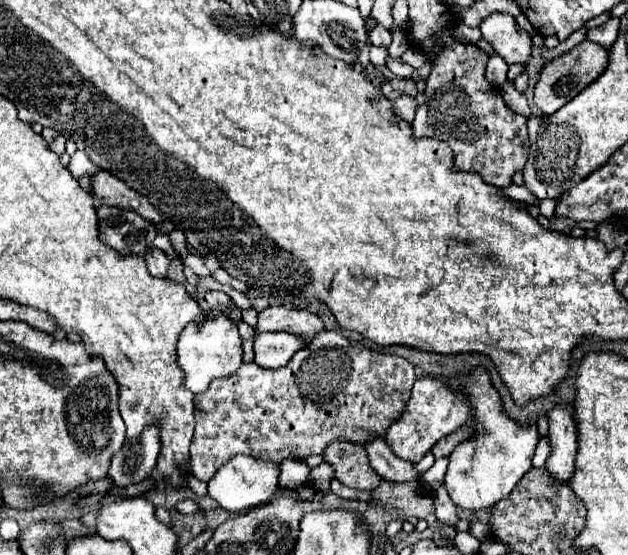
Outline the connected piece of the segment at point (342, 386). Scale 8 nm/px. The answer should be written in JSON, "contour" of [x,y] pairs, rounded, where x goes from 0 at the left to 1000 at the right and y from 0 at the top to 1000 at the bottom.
{"contour":[[[513,596],[513,604],[503,604],[497,611],[497,618],[490,618],[487,625],[481,625],[481,632],[475,632],[459,658],[452,658],[449,665],[417,665],[411,661],[404,650],[401,654],[385,654],[382,665],[373,676],[363,679],[350,679],[341,683],[341,690],[334,690],[331,705],[315,708],[309,715],[309,744],[312,744],[312,773],[309,773],[309,787],[303,798],[303,849],[312,863],[318,867],[334,867],[334,859],[360,834],[360,827],[369,827],[373,820],[404,820],[408,827],[436,827],[439,834],[455,827],[455,823],[468,823],[468,827],[487,827],[490,820],[510,820],[513,809],[529,795],[529,791],[554,791],[554,795],[567,795],[567,798],[583,798],[589,791],[592,780],[599,784],[611,784],[615,773],[621,769],[624,759],[631,759],[637,751],[637,744],[643,741],[646,723],[653,719],[653,701],[662,686],[659,676],[659,658],[640,643],[631,640],[615,640],[615,636],[602,636],[592,632],[573,618],[554,618],[551,611],[545,611],[535,596]]]}

